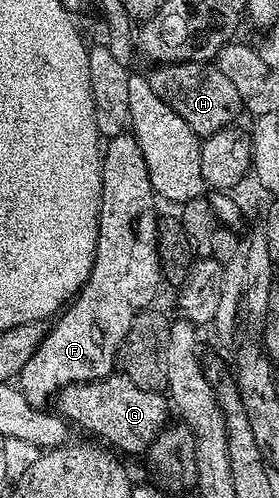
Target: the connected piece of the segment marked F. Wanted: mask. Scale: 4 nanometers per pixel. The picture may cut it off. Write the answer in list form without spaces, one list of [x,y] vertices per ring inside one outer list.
[[[127,132],[109,139],[102,152],[102,199],[92,272],[18,374],[16,385],[28,404],[45,407],[50,397],[51,401],[68,386],[115,373],[118,347],[132,320],[141,313],[138,306],[154,294],[154,278],[158,278],[158,265],[154,266],[154,214],[150,214],[155,202],[148,167],[134,135]]]

